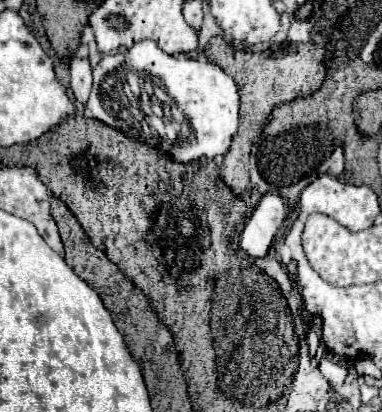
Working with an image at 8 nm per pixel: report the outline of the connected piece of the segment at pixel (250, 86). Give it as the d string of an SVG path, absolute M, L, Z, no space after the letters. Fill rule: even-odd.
M320 19L320 21L316 21L316 27L324 35L312 35L310 43L306 43L306 45L296 43L296 49L292 53L286 53L280 57L270 57L266 53L246 53L242 49L234 49L222 37L210 39L210 43L204 51L208 61L218 65L220 69L224 69L224 73L230 75L238 85L240 129L232 139L230 151L224 155L224 163L220 167L220 177L232 189L232 193L242 201L248 201L250 189L252 189L250 177L248 177L252 143L262 133L264 123L266 123L268 115L272 113L272 109L280 103L290 103L298 97L308 97L310 93L320 89L320 85L324 81L324 75L326 75L324 39L326 39L326 33L334 27L334 21L332 19Z

